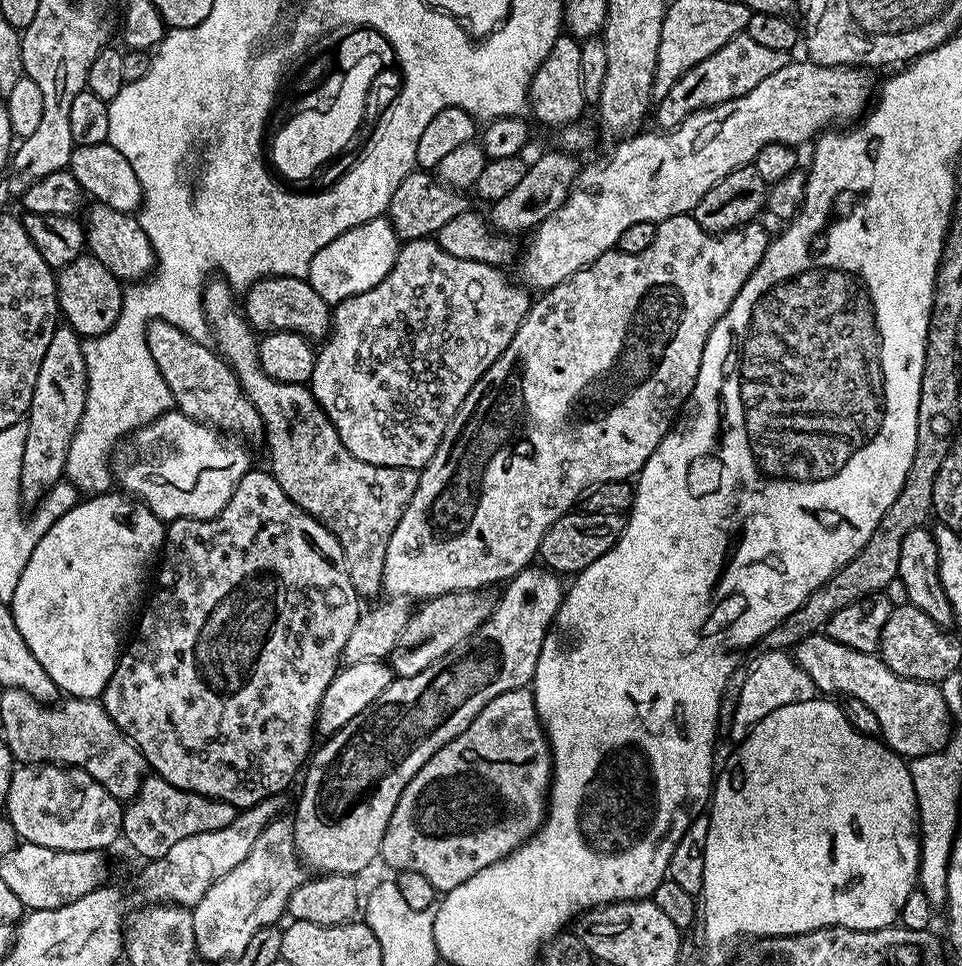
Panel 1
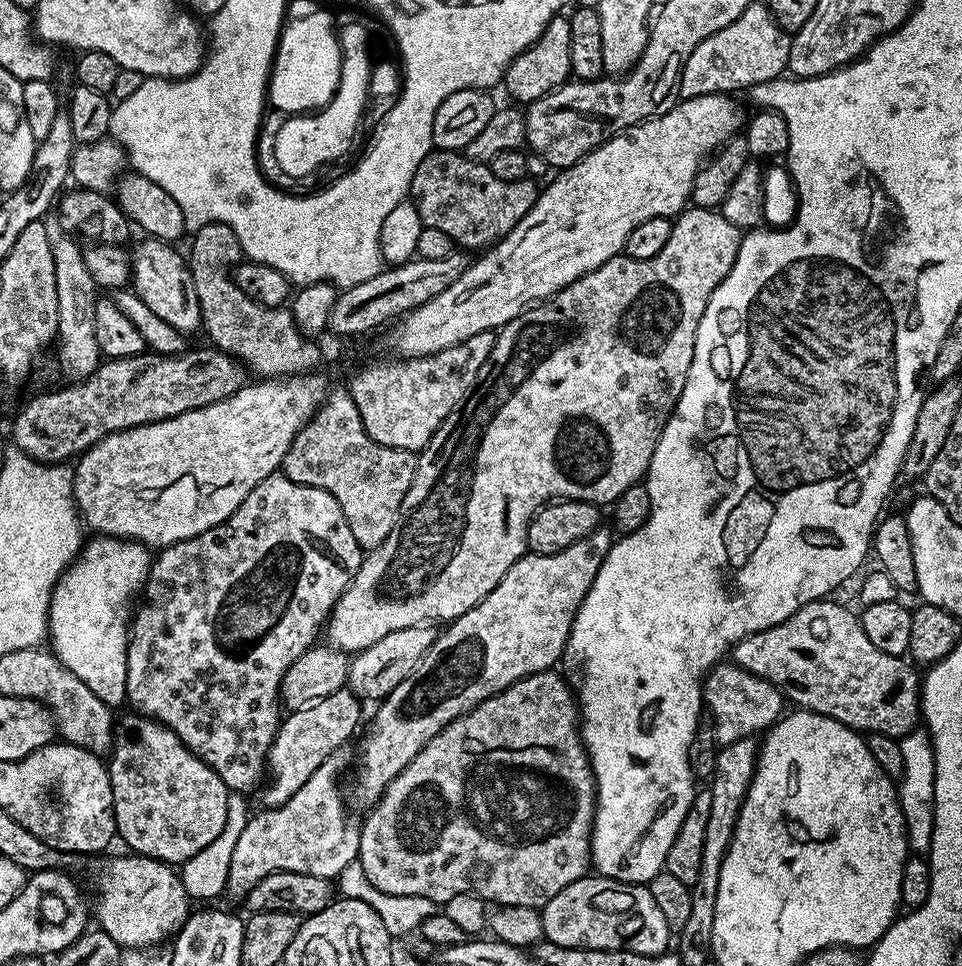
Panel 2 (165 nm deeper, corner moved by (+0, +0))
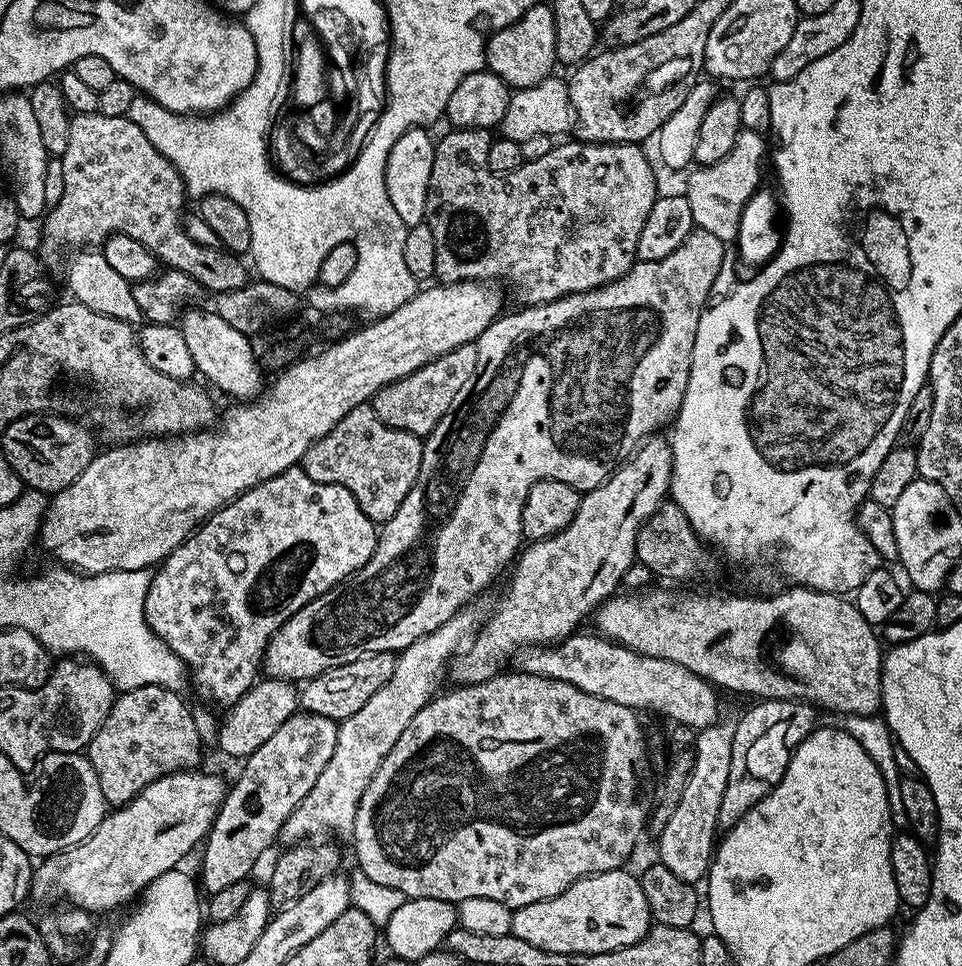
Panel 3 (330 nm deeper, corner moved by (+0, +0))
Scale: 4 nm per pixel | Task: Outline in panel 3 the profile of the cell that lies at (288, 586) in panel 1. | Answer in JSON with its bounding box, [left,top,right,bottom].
[144,467,377,710]

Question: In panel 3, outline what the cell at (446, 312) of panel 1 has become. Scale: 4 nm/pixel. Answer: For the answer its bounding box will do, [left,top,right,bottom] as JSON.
[370,343,477,438]

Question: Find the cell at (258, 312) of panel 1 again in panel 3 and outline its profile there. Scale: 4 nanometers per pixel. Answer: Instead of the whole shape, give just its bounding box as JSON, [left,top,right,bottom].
[38,112,250,293]

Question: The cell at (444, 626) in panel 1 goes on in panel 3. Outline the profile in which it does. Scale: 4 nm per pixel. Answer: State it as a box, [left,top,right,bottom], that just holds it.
[298,652,397,722]

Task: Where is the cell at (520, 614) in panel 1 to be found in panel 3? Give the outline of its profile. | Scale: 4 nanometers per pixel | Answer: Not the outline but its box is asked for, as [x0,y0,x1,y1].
[450,434,672,686]

